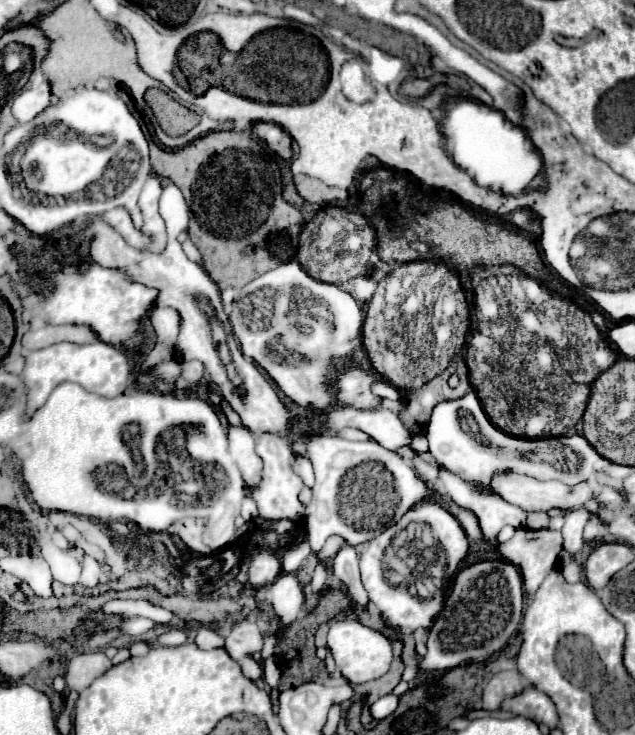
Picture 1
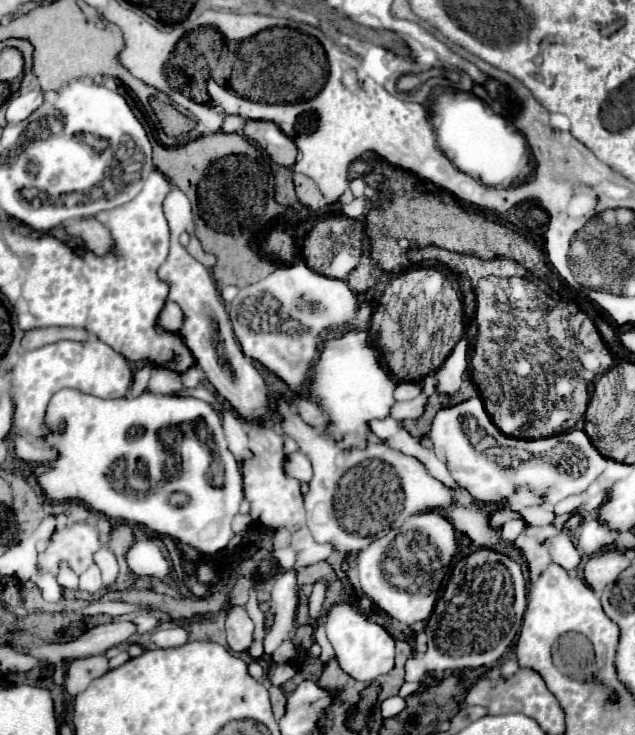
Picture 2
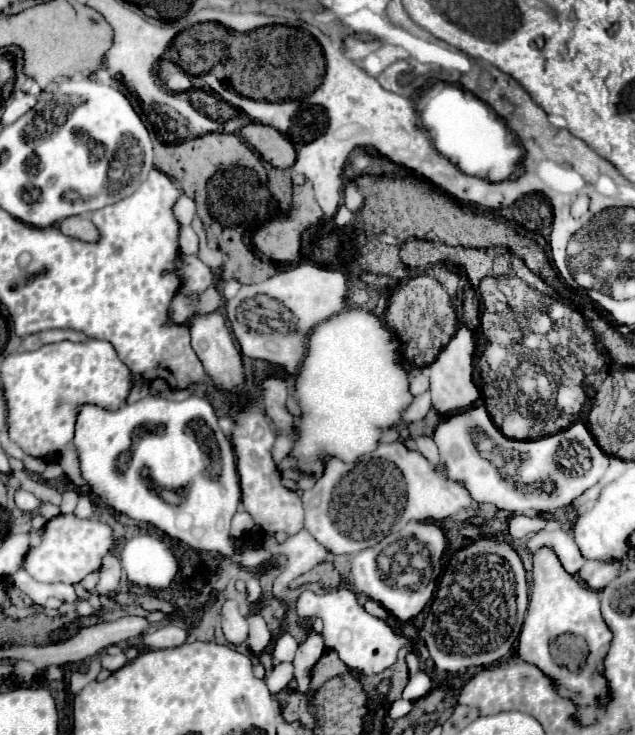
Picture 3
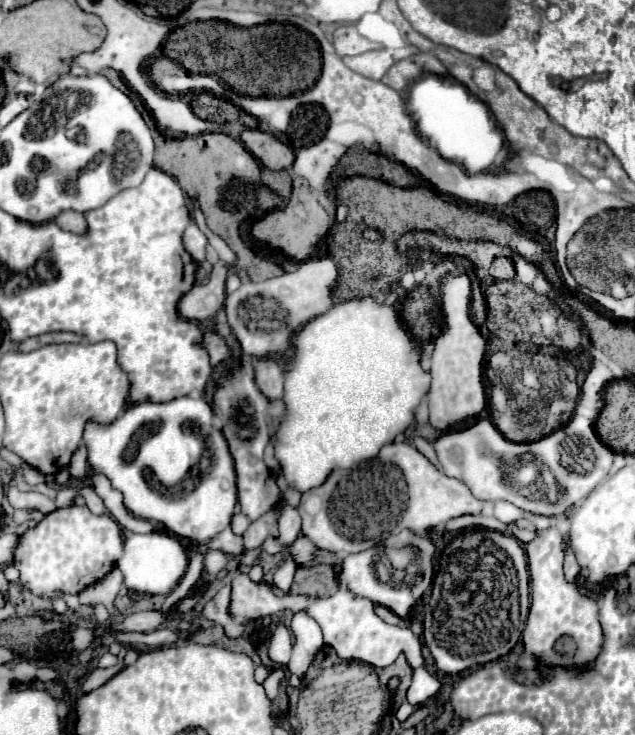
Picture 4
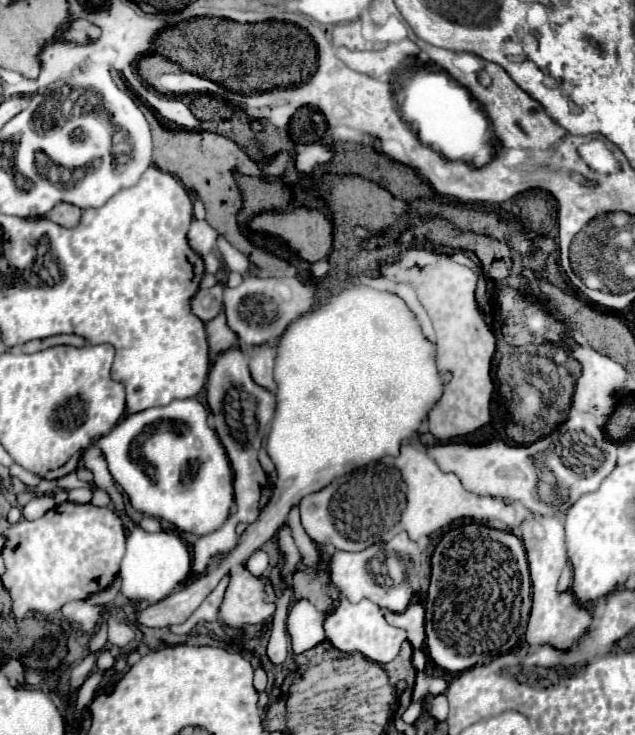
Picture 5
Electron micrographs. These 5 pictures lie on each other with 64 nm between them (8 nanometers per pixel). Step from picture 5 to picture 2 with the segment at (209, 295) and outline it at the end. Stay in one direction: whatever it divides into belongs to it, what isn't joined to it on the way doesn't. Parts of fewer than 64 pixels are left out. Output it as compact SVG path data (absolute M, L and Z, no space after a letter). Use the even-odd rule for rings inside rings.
M166 302L164 310L162 310L162 318L158 318L158 324L162 326L162 330L170 330L170 332L178 332L184 324L184 312L176 302Z

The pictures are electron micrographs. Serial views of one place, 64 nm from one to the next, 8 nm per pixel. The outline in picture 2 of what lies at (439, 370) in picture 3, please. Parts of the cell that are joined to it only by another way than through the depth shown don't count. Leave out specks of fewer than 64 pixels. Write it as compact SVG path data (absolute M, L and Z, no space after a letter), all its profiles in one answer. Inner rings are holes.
M460 338L442 366L432 372L436 392L442 396L454 396L462 386L462 376L468 368L468 340Z

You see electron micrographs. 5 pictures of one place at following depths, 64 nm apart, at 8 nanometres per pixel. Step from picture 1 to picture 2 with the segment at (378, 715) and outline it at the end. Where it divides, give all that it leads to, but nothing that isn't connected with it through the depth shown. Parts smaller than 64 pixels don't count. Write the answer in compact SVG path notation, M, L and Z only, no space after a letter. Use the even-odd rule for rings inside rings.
M394 696L394 698L388 698L388 700L382 702L380 714L382 714L384 718L392 718L392 716L398 716L404 708L406 708L406 700L400 698L400 696Z

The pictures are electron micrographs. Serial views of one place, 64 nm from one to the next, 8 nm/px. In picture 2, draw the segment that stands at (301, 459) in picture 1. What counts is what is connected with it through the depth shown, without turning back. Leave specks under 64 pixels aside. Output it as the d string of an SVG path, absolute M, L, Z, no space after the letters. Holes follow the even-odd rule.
M293 453L286 459L285 472L300 482L305 482L307 484L310 483L313 475L309 459L303 455L295 457Z

